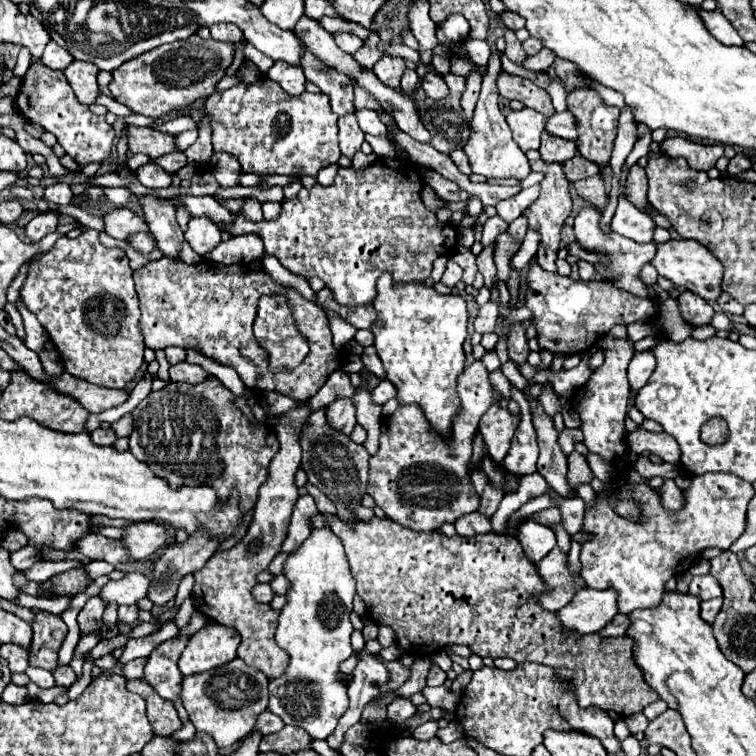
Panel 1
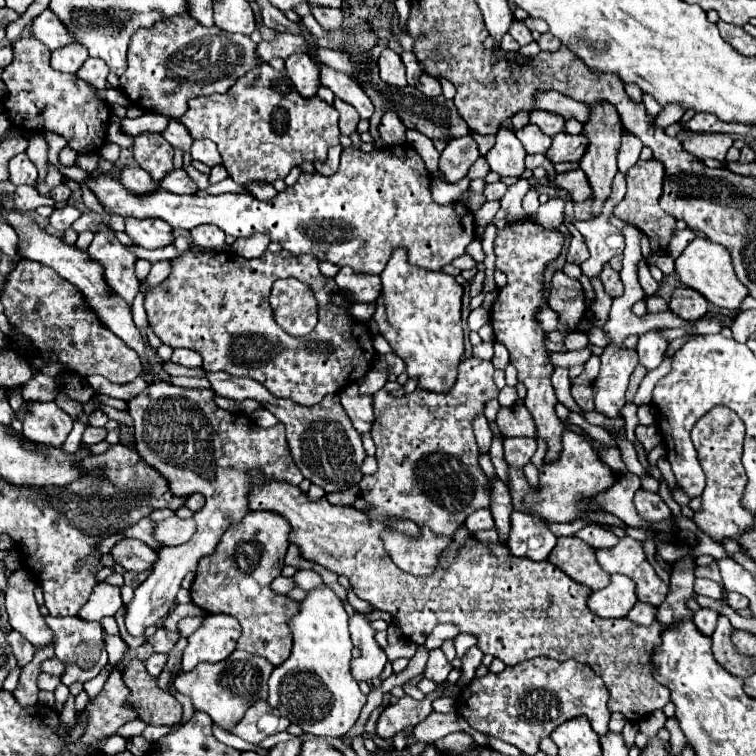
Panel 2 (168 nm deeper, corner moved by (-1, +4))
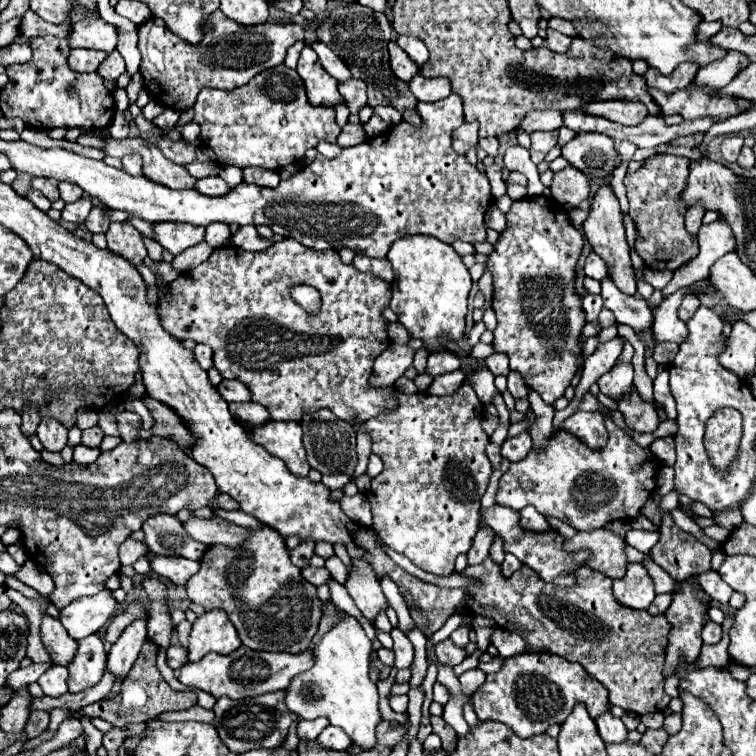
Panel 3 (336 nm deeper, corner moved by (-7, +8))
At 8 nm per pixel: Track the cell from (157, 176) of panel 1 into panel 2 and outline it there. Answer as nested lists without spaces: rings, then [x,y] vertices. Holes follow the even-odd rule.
[[[172,170],[164,176],[160,188],[166,188],[166,192],[174,194],[194,194],[198,188],[192,182],[192,178],[184,170]]]

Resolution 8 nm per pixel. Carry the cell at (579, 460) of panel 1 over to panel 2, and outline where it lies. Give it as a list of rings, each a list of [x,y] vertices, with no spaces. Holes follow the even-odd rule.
[[[564,432],[562,446],[564,448],[562,448],[562,456],[558,458],[558,462],[544,464],[540,468],[540,488],[538,490],[532,490],[528,486],[522,470],[510,468],[508,478],[510,478],[510,494],[512,494],[514,510],[538,512],[548,522],[572,522],[572,520],[580,518],[582,510],[594,510],[594,508],[586,508],[582,504],[582,498],[608,490],[616,482],[616,474],[612,474],[610,468],[606,464],[602,464],[596,450],[580,434]]]

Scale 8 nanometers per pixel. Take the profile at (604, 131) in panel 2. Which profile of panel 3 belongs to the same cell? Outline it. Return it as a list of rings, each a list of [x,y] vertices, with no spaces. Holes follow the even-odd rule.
[[[602,186],[598,190],[598,194],[592,200],[590,206],[590,216],[586,218],[586,222],[582,224],[584,234],[592,246],[592,250],[604,258],[606,268],[608,268],[608,276],[612,278],[612,282],[624,292],[624,294],[634,294],[636,292],[636,280],[634,280],[634,270],[632,270],[632,262],[630,262],[630,246],[624,234],[624,224],[622,224],[622,212],[620,212],[620,204],[616,200],[616,196],[612,194],[610,186]]]

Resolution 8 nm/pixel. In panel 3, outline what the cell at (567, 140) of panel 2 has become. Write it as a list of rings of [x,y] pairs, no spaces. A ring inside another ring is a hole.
[[[578,134],[564,148],[562,156],[570,166],[584,172],[588,178],[604,180],[620,166],[620,154],[614,148],[614,140],[604,134]]]

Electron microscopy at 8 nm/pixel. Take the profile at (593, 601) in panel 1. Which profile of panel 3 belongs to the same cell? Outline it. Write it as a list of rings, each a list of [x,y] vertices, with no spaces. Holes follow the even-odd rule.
[[[628,564],[626,576],[614,580],[614,596],[628,608],[646,610],[656,596],[652,578],[648,576],[646,568],[642,564]]]

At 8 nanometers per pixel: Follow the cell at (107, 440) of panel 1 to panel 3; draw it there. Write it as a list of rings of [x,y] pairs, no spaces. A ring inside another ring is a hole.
[[[98,426],[96,428],[88,428],[88,430],[82,432],[82,444],[90,446],[90,448],[98,448],[102,438],[104,438],[104,432]]]

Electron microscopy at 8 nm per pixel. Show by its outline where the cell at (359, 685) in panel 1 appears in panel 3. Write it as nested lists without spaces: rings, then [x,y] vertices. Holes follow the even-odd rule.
[[[352,560],[352,570],[348,572],[344,588],[370,622],[376,618],[378,610],[386,606],[386,596],[382,594],[380,582],[376,580],[372,568],[364,564],[364,560]]]

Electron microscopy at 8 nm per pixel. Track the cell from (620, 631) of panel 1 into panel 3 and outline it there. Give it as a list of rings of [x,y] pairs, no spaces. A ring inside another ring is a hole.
[[[660,594],[660,596],[656,596],[654,602],[650,604],[648,612],[650,612],[650,614],[664,614],[664,612],[668,610],[670,602],[672,602],[672,594]]]

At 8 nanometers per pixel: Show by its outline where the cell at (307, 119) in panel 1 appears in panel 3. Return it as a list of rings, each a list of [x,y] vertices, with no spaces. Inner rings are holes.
[[[284,64],[260,72],[248,84],[234,90],[204,88],[194,104],[194,122],[200,124],[202,146],[216,154],[220,166],[258,166],[280,170],[288,164],[298,164],[308,148],[320,140],[336,142],[340,128],[332,108],[312,106],[306,98],[304,82],[296,70]]]

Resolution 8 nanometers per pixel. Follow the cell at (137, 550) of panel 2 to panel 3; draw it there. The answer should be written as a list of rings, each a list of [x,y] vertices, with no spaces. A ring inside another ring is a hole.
[[[152,552],[146,554],[150,558],[152,564],[152,572],[156,572],[158,576],[164,576],[168,580],[172,580],[174,584],[186,584],[190,576],[194,576],[200,568],[198,562],[192,562],[188,558],[164,558],[164,556],[154,556]]]

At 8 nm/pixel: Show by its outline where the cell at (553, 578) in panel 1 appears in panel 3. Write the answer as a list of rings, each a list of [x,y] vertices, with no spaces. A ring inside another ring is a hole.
[[[598,528],[592,532],[576,532],[574,538],[564,542],[566,552],[578,552],[582,548],[592,550],[592,558],[588,566],[592,570],[604,572],[610,578],[622,578],[626,572],[626,552],[624,552],[626,540],[618,534],[614,534],[608,528]]]

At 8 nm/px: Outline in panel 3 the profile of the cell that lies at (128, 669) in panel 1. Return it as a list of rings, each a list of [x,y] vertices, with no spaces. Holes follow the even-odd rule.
[[[170,646],[166,650],[166,664],[172,668],[172,670],[178,670],[182,668],[182,664],[188,662],[188,654],[186,654],[186,648],[184,646]]]

